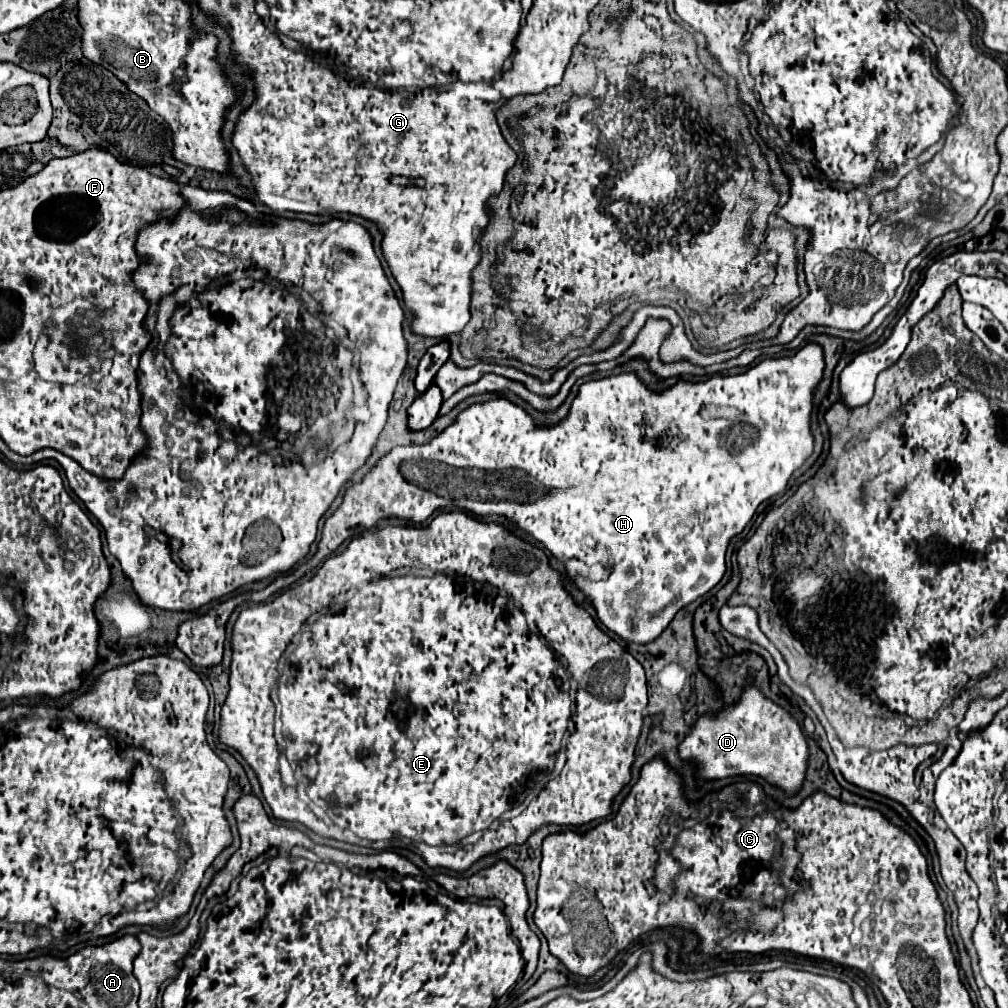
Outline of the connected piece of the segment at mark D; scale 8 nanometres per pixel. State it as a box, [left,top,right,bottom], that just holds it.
[680,686,808,794]

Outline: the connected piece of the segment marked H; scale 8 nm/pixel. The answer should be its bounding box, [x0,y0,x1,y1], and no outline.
[176,342,826,668]

